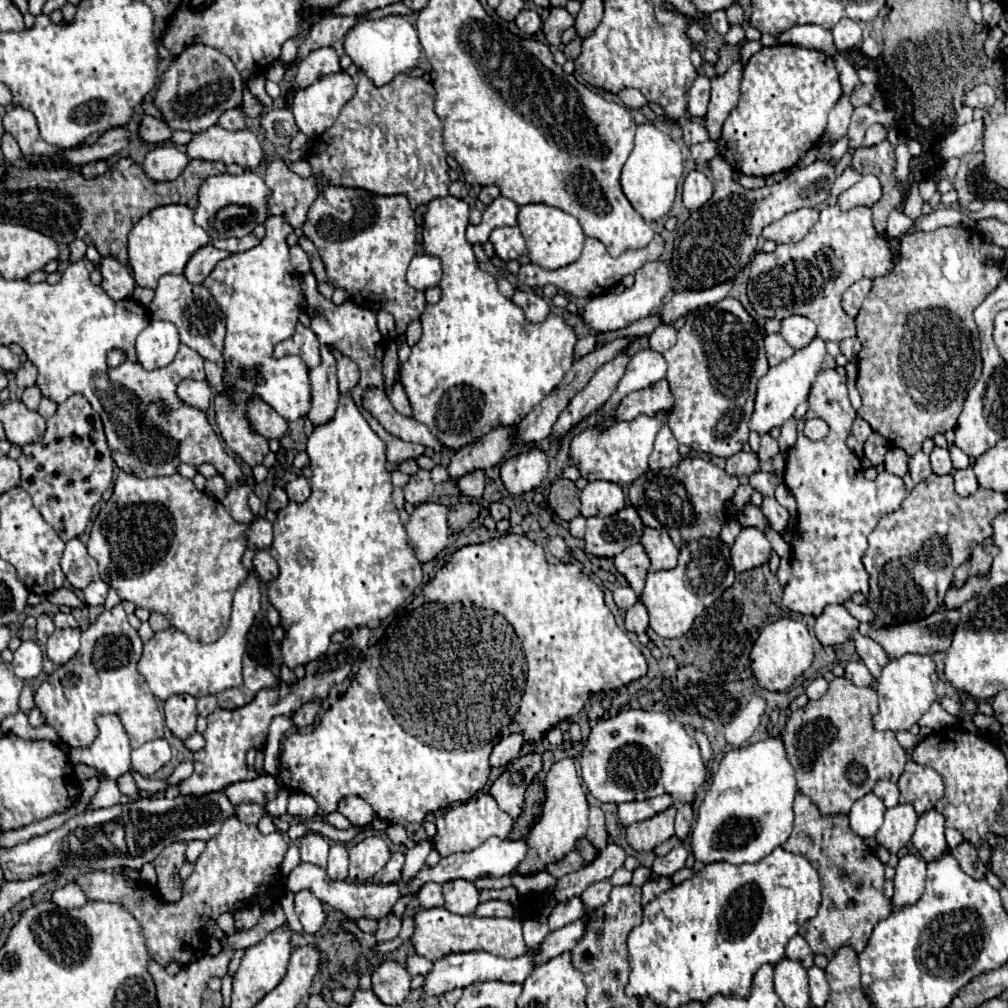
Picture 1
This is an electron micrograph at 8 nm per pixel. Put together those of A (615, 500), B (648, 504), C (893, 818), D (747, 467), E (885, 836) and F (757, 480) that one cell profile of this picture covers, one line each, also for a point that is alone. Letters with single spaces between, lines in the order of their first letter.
A
B
C E
D
F

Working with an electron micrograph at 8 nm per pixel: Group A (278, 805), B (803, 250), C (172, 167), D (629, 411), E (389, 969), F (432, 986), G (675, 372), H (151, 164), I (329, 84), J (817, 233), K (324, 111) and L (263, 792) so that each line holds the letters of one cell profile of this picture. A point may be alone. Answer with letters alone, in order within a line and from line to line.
A
B J
C H
D
E
F
G
I K
L

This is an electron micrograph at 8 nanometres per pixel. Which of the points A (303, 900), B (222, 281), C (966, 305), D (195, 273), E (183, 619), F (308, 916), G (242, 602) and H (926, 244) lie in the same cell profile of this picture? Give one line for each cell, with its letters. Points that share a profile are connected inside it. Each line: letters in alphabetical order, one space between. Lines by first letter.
A F
B
C H
D
E
G

